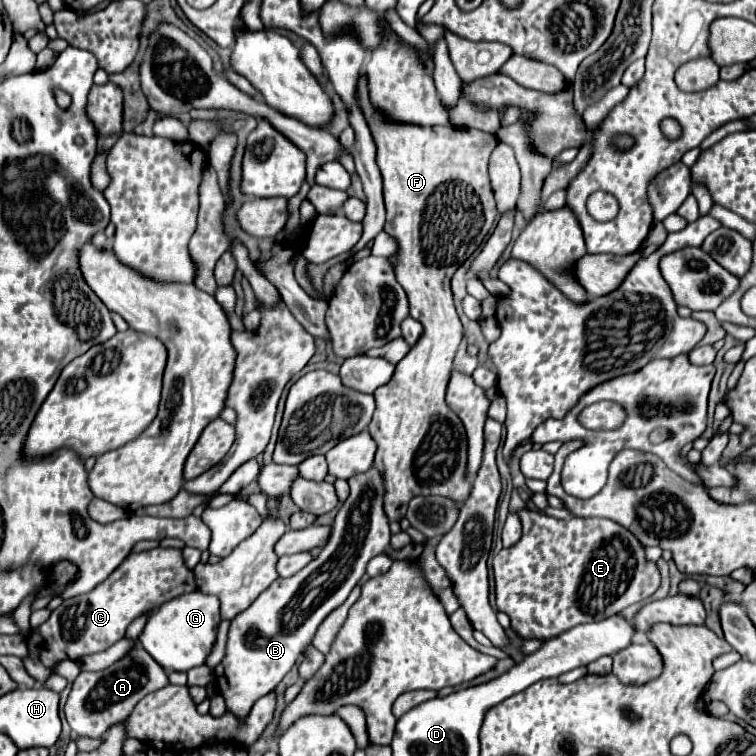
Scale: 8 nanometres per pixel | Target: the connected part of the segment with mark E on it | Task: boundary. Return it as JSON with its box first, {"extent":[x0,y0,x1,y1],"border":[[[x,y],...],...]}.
{"extent":[492,508,660,640],"border":[[[522,508],[516,512],[522,520],[522,538],[506,548],[506,550],[500,550],[494,560],[492,560],[492,570],[494,570],[494,582],[496,582],[496,606],[498,610],[506,612],[512,620],[512,628],[522,636],[522,638],[540,638],[540,640],[548,640],[552,636],[558,636],[578,624],[584,624],[584,622],[598,622],[598,620],[604,620],[604,618],[610,618],[614,614],[618,614],[620,610],[628,608],[630,604],[636,604],[636,602],[642,602],[646,600],[648,596],[652,596],[656,592],[656,588],[660,586],[660,570],[656,566],[656,562],[650,562],[644,554],[644,546],[638,542],[638,538],[634,538],[634,534],[630,534],[630,530],[622,528],[620,524],[612,522],[612,520],[606,520],[606,518],[570,518],[570,520],[556,520],[540,510],[530,510],[530,508]]]}

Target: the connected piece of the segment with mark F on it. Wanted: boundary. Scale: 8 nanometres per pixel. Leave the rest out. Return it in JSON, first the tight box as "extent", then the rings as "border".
{"extent":[356,78,496,522],"border":[[[358,78],[358,94],[356,94],[356,102],[358,106],[362,106],[362,114],[366,118],[366,124],[370,126],[370,132],[372,132],[372,138],[374,138],[374,144],[376,144],[376,162],[378,162],[378,168],[382,172],[382,178],[384,178],[384,202],[386,202],[386,226],[384,230],[388,234],[392,234],[396,240],[398,240],[398,246],[400,246],[400,252],[398,252],[398,260],[392,262],[394,264],[394,272],[396,272],[396,278],[398,282],[402,284],[402,288],[406,290],[408,294],[408,302],[410,302],[410,316],[414,320],[418,320],[422,326],[424,326],[424,334],[420,336],[420,340],[416,342],[416,346],[410,348],[410,352],[406,354],[406,358],[402,358],[402,362],[396,364],[396,372],[392,376],[392,380],[386,384],[386,386],[380,386],[376,392],[374,392],[374,398],[376,398],[376,412],[374,412],[374,418],[368,426],[372,438],[376,440],[378,444],[378,450],[376,450],[376,460],[374,460],[374,466],[378,468],[378,472],[382,474],[382,484],[384,484],[384,512],[388,516],[390,522],[400,522],[406,514],[406,508],[408,508],[408,502],[414,498],[414,496],[430,496],[430,494],[436,494],[436,496],[448,496],[448,498],[454,498],[458,502],[464,502],[470,494],[470,480],[468,480],[468,474],[466,474],[466,430],[462,426],[462,420],[446,406],[446,382],[450,382],[450,370],[452,370],[452,362],[454,362],[454,356],[456,356],[456,350],[458,350],[458,344],[462,340],[462,324],[458,320],[458,314],[456,314],[456,308],[454,308],[454,298],[452,298],[452,288],[450,288],[450,280],[454,276],[454,272],[464,264],[464,260],[468,260],[478,248],[480,244],[486,240],[488,232],[492,230],[494,222],[496,222],[496,202],[494,202],[494,192],[492,192],[492,186],[490,186],[490,178],[488,178],[488,160],[490,160],[490,154],[492,150],[496,148],[496,138],[494,134],[490,132],[482,132],[482,130],[476,130],[476,128],[458,128],[458,126],[406,126],[406,122],[390,122],[386,118],[386,114],[382,114],[372,102],[370,102],[370,94],[368,94],[368,78]]]}

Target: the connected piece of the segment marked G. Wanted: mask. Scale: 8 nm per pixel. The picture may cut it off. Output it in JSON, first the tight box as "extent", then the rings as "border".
{"extent":[140,590,220,672],"border":[[[198,590],[194,594],[182,594],[180,598],[156,608],[140,634],[140,644],[164,670],[188,672],[194,666],[202,666],[216,644],[216,632],[220,624],[218,606],[220,602],[216,596],[206,596]]]}

